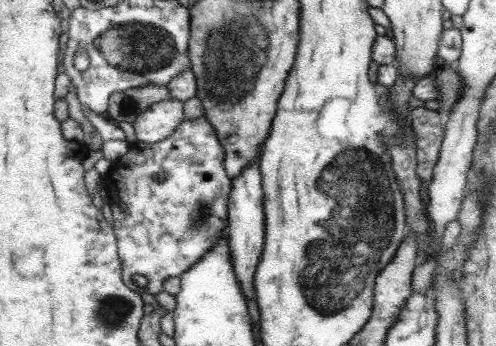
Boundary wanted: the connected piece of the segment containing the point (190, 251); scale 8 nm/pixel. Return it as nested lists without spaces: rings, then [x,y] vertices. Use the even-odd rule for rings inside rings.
[[[202,116],[193,120],[185,120],[168,140],[161,141],[160,143],[149,145],[137,140],[133,144],[133,151],[129,151],[117,163],[114,163],[112,173],[104,179],[104,186],[109,192],[109,202],[111,203],[116,235],[120,239],[120,256],[124,261],[125,285],[127,285],[131,291],[135,291],[135,293],[151,293],[153,296],[157,295],[157,293],[161,293],[161,291],[164,290],[163,283],[167,277],[180,277],[183,275],[193,264],[203,259],[205,253],[208,253],[213,248],[213,245],[218,243],[218,240],[224,235],[224,232],[227,232],[228,204],[233,180],[227,175],[227,171],[224,167],[224,159],[224,147],[221,146],[217,138],[215,127],[207,118]],[[133,275],[143,275],[143,277],[146,277],[147,285],[139,289],[133,281]]]

